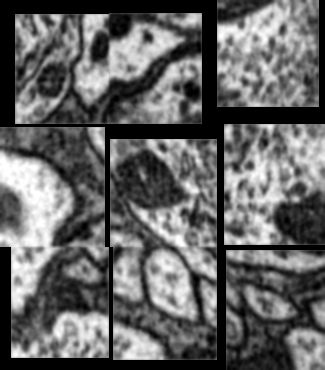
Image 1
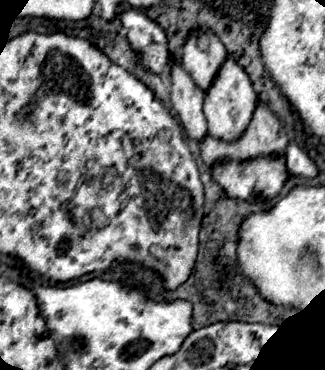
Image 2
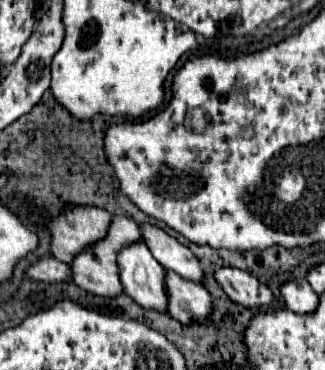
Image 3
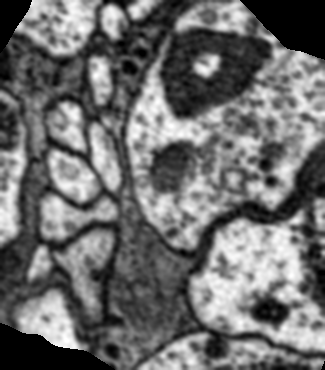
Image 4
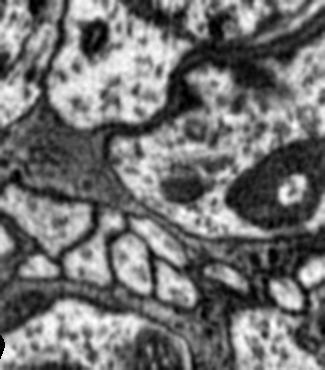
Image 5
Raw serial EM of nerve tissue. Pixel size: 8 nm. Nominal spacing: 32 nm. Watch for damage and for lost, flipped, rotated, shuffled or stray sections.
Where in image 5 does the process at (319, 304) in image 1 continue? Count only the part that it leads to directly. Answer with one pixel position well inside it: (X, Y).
(284, 291)

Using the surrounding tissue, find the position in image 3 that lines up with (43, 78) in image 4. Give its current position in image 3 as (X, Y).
(215, 336)

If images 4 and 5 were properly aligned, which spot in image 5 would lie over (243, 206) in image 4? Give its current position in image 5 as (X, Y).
(174, 107)

